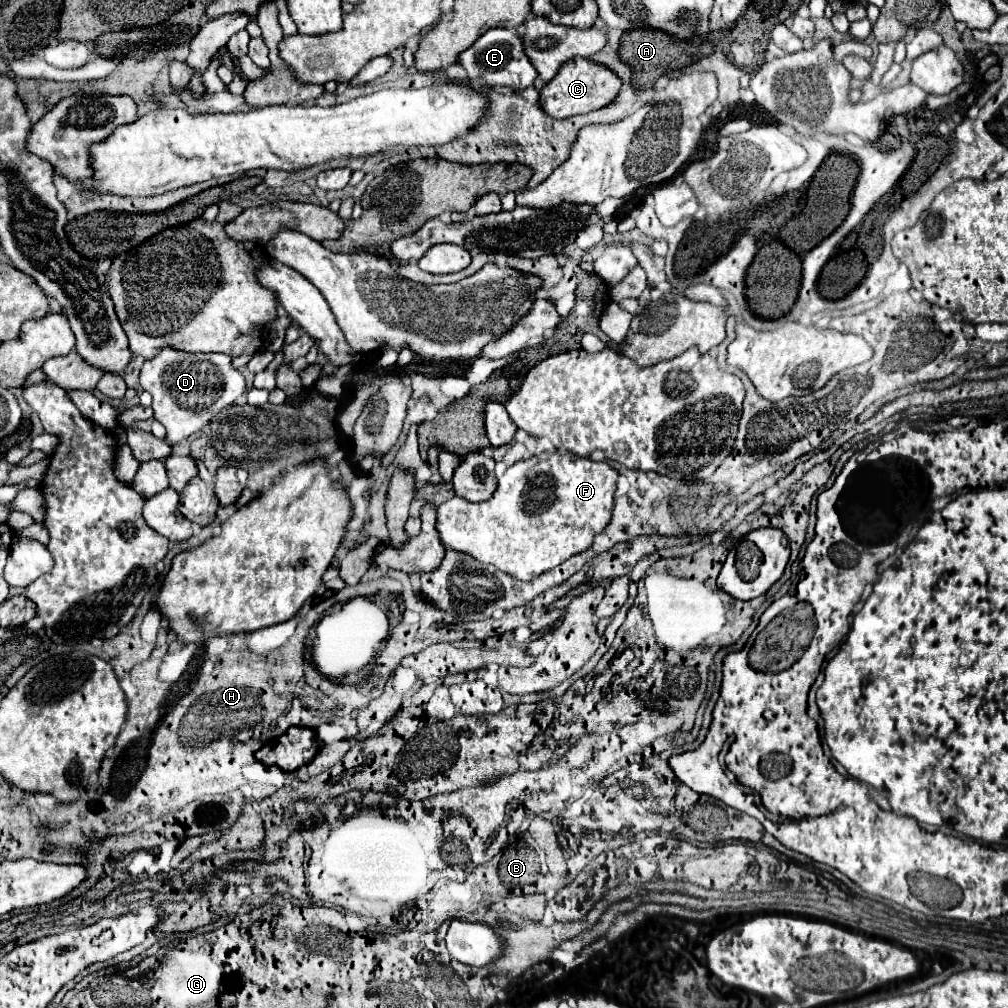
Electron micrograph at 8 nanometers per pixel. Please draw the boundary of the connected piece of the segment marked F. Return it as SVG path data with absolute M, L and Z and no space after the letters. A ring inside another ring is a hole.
M571 452L531 456L529 460L521 460L505 470L489 500L475 504L455 496L441 504L437 510L437 530L443 546L465 552L479 562L493 564L517 580L533 580L535 576L563 564L567 558L587 550L593 536L609 524L617 478L619 472L607 462L593 462L591 458L573 456ZM525 474L531 474L531 488L519 488L521 482L525 482Z

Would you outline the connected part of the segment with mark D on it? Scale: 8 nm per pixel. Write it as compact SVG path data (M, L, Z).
M163 348L155 358L145 360L141 368L141 388L153 396L155 420L167 428L167 444L179 444L197 434L219 416L235 398L245 392L245 378L231 366L225 354L193 354L177 348Z

